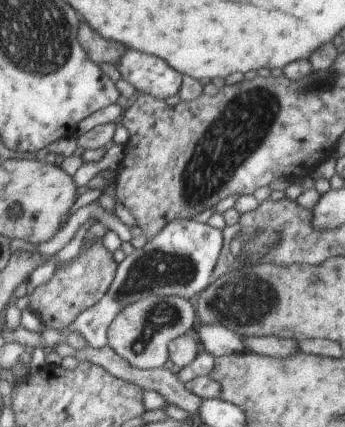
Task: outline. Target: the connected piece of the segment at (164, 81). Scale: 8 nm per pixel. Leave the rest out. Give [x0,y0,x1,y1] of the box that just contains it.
[117,50,182,99]

